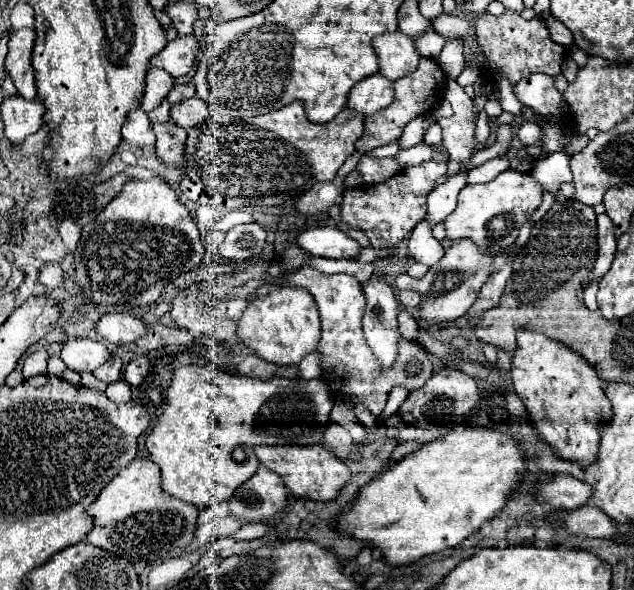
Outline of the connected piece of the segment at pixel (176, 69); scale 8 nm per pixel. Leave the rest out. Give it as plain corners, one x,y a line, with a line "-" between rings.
183,36
167,42
167,46
157,56
153,56
151,66
169,72
173,78
179,78
193,68
195,56
197,56
197,40
193,36

